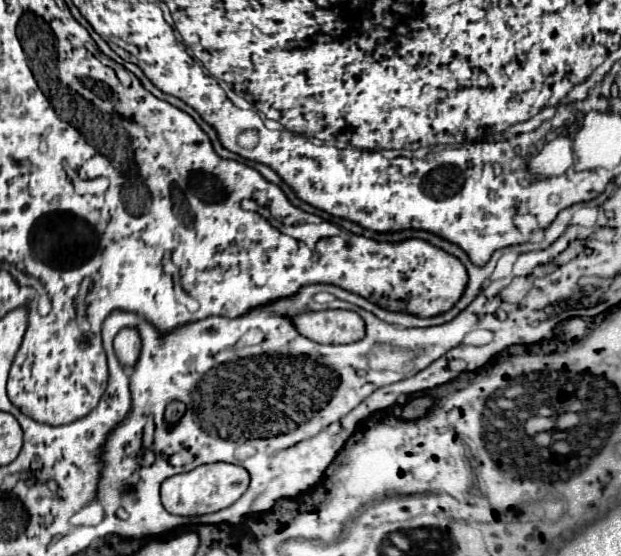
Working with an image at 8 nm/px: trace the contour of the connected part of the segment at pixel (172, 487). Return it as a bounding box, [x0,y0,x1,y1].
[162,463,250,517]

